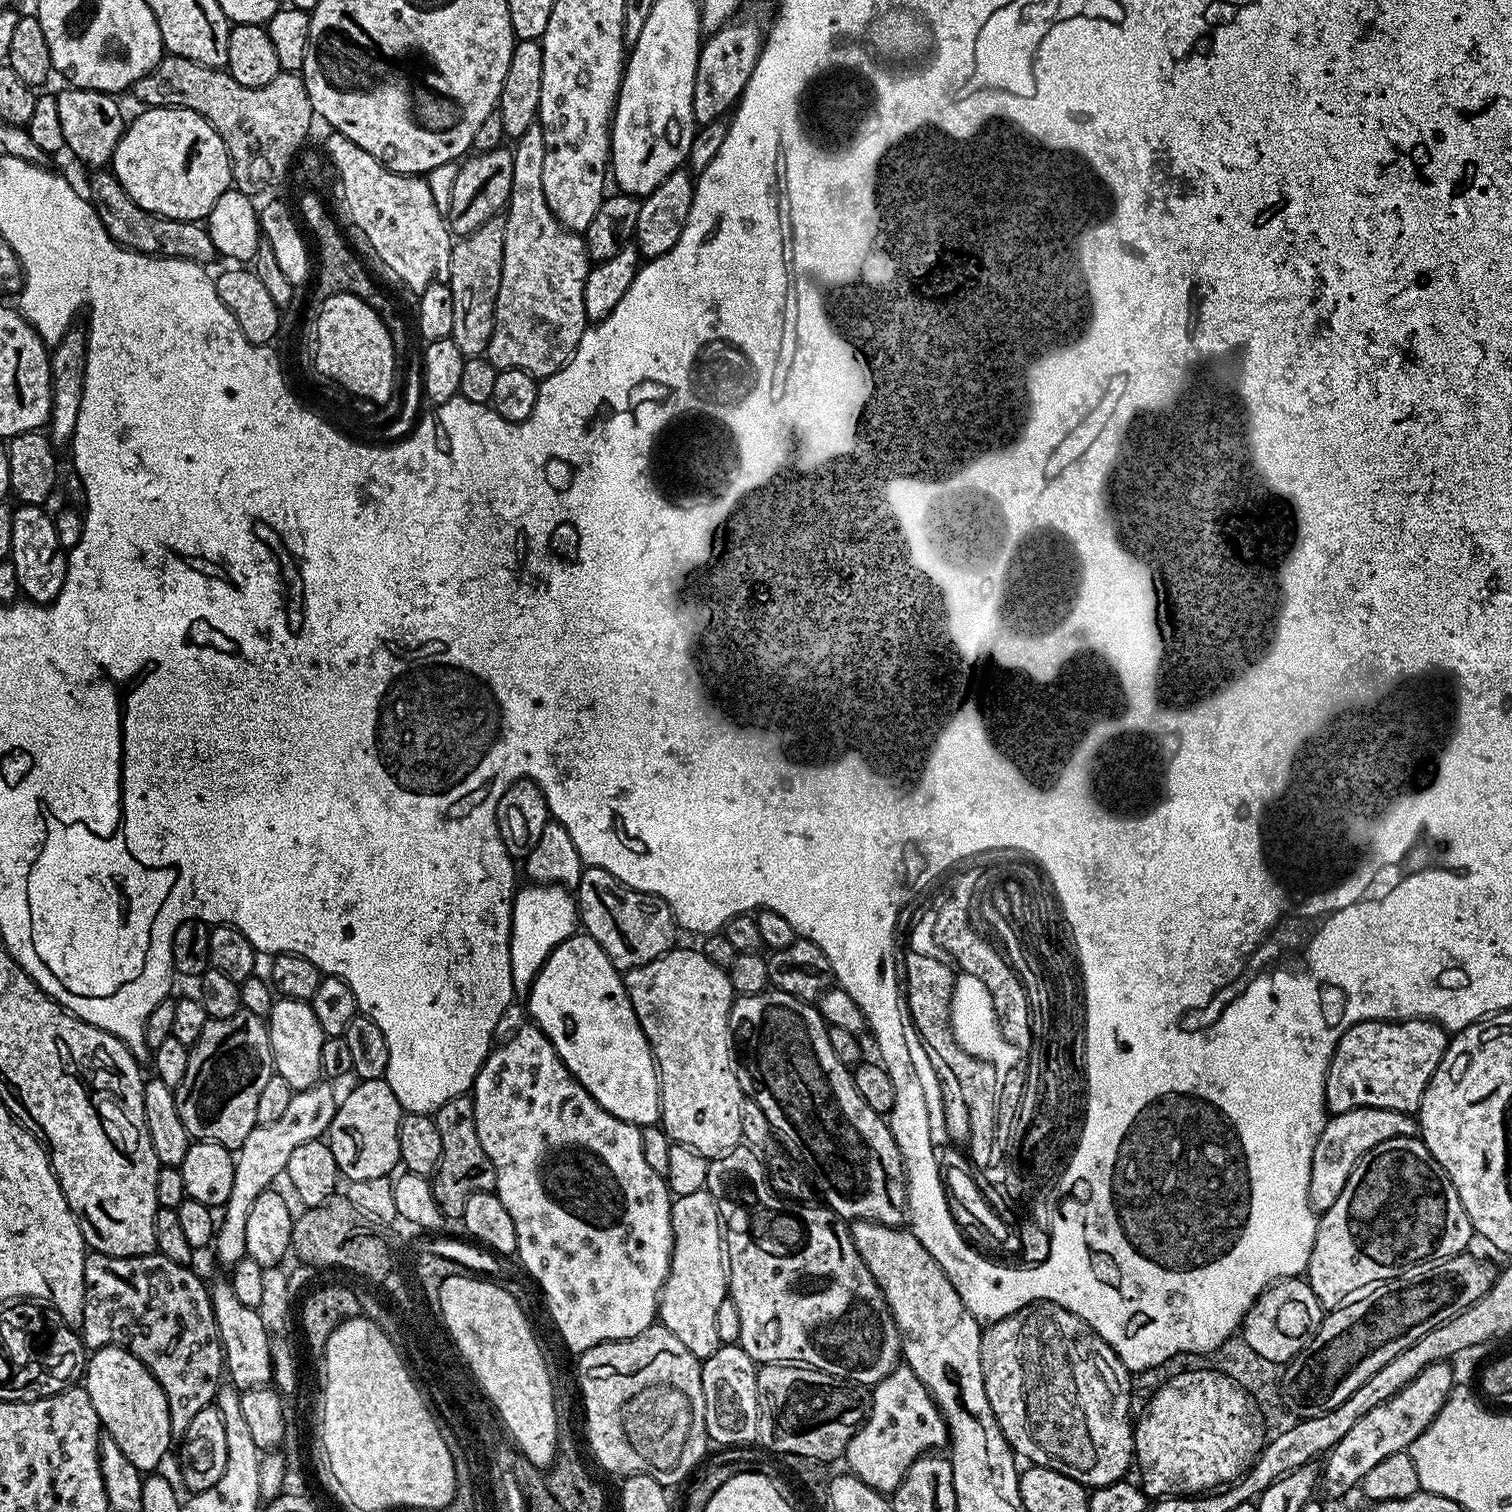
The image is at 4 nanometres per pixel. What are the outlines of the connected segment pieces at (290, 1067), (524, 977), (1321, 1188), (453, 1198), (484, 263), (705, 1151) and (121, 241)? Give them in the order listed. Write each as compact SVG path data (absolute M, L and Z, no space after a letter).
M277 999L266 1017L266 1023L275 1075L286 1078L293 1092L321 1083L322 1042L326 1037L322 1026L318 1026L318 1018L314 1018L311 1003L307 1000Z
M531 882L525 883L525 888L521 887L519 891L512 897L512 925L510 926L510 978L512 979L512 991L517 997L527 997L532 990L532 983L536 980L536 975L542 970L542 966L546 962L549 954L560 945L563 940L568 940L578 928L578 909L576 906L575 895L569 889L564 888L560 884L534 884Z
M1355 1108L1345 1112L1329 1115L1324 1121L1324 1129L1314 1146L1314 1158L1310 1166L1310 1190L1308 1203L1322 1214L1338 1202L1338 1194L1348 1181L1348 1175L1354 1166L1378 1142L1386 1142L1390 1138L1410 1138L1418 1132L1418 1120L1411 1112L1386 1110L1385 1108Z
M471 1095L455 1096L434 1114L438 1134L442 1137L442 1158L431 1177L432 1193L438 1202L438 1210L449 1221L459 1221L466 1210L470 1194L491 1192L496 1186L494 1162L486 1158L482 1141L478 1138L478 1126L474 1122L474 1102Z
M503 219L488 220L469 236L459 237L453 243L452 257L446 283L454 294L454 330L451 340L465 358L484 356L494 334L494 310L498 286L502 282L502 254L504 253Z
M673 947L672 951L664 952L658 958L654 958L654 962L646 962L637 968L627 969L623 973L624 989L628 992L630 1002L634 1006L634 1014L638 1018L638 1022L642 1026L642 1030L646 1034L648 1044L652 1048L652 1056L656 1060L656 1071L660 1077L660 1119L664 1132L668 1135L668 1139L677 1143L690 1146L698 1154L702 1154L707 1160L714 1161L719 1156L725 1156L726 1153L732 1152L741 1147L742 1140L740 1135L744 1132L744 1096L746 1100L746 1092L742 1087L742 1076L738 1071L738 1060L732 1057L732 1048L734 1049L734 1025L728 1021L728 1015L732 1009L732 1001L734 993L732 991L732 983L728 977L727 971L717 966L714 962L710 962L710 958L704 956L703 951L692 948Z
M96 170L91 175L88 180L89 186L92 187L90 203L96 209L106 234L115 244L147 256L169 256L205 266L211 265L210 262L214 258L217 259L216 247L213 246L213 240L203 223L195 220L175 220L159 216L150 210L142 210L138 202L128 197L126 190L111 171Z

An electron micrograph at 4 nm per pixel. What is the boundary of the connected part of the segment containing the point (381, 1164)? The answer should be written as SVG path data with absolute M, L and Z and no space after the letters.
M387 1079L362 1080L353 1085L337 1103L336 1113L326 1133L337 1173L343 1179L345 1176L348 1182L391 1177L400 1164L398 1130L402 1109L398 1098L394 1098L394 1090L390 1090Z

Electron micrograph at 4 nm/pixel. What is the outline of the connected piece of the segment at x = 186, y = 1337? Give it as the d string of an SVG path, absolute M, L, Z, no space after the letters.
M89 1251L84 1257L85 1349L116 1344L138 1357L166 1394L176 1438L183 1438L195 1416L215 1401L222 1387L220 1375L226 1372L212 1298L192 1270L159 1254L107 1256Z

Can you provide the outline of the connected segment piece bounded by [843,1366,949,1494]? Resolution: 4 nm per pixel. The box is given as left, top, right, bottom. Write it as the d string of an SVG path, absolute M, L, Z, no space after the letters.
M897 1366L871 1389L868 1414L854 1438L850 1438L843 1459L848 1460L847 1471L866 1482L866 1486L876 1492L891 1494L917 1458L943 1449L940 1447L948 1443L948 1423L940 1413L940 1407L914 1370Z

